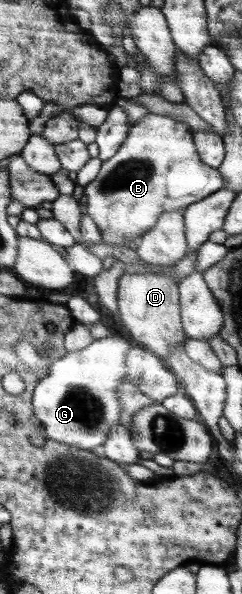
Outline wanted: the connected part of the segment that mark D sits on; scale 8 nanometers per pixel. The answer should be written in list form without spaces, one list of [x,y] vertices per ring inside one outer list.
[[[123,273],[118,281],[117,307],[116,316],[122,319],[132,339],[159,357],[167,358],[188,340],[181,321],[180,285],[172,275]]]

